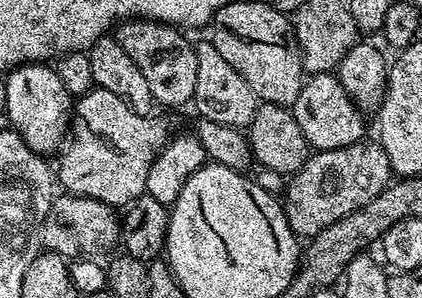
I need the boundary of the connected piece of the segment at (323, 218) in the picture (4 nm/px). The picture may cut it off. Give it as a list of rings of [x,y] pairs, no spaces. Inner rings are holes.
[[[363,140],[344,148],[319,150],[294,173],[284,186],[284,209],[286,219],[295,235],[315,236],[322,229],[335,224],[342,217],[364,208],[392,182],[388,152],[381,141]]]

